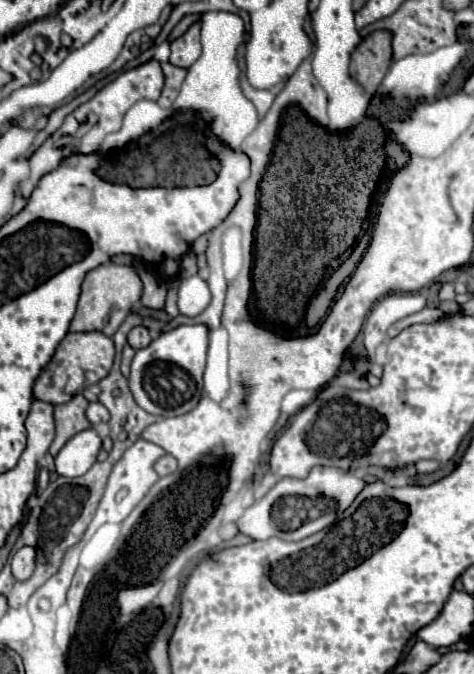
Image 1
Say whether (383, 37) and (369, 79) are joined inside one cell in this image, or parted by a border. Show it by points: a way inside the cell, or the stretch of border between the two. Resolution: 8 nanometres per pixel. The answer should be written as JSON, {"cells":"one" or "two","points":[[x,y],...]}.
{"cells":"one","points":[[377,61]]}

